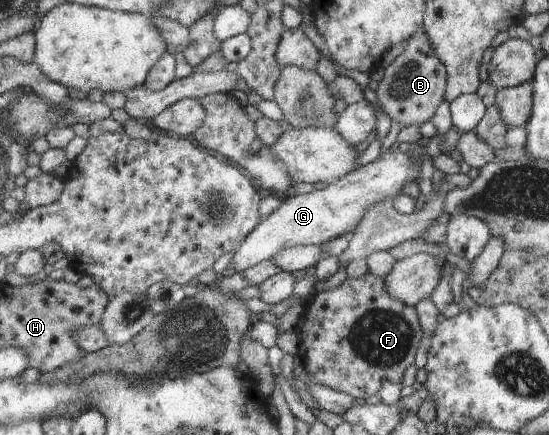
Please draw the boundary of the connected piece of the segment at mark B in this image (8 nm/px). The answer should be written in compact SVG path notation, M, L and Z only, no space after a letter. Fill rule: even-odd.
M421 29L410 35L409 41L403 43L403 52L377 72L377 89L375 97L381 111L393 122L420 126L434 115L437 105L444 100L446 87L446 69L435 53L433 47L427 45L426 33Z

